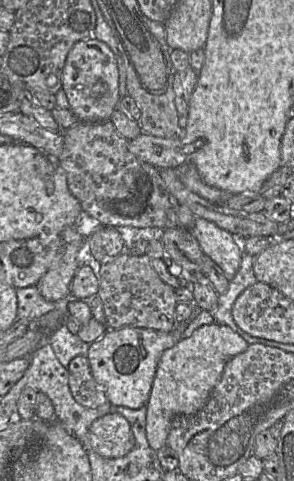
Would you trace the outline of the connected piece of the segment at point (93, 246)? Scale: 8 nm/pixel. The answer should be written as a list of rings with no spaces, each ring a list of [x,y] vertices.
[[[99,226],[87,238],[88,254],[101,264],[125,251],[124,239],[115,227]]]

